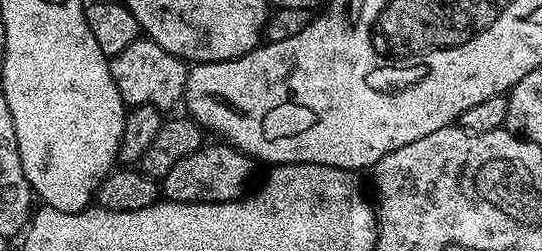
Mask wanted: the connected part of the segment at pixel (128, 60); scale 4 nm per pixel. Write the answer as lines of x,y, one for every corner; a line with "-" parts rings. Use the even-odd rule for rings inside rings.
139,38
128,46
128,50
120,50
110,60
112,78
127,106
147,104
163,110
169,110
183,103
186,94
187,61
176,58
164,50
164,46
156,46
149,38

